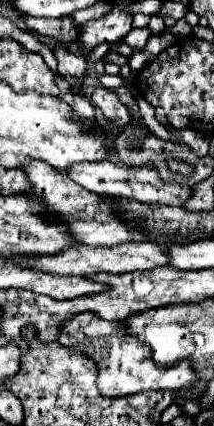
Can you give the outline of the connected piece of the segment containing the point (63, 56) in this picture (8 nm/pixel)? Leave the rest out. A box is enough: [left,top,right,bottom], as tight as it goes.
[55,48,87,76]

